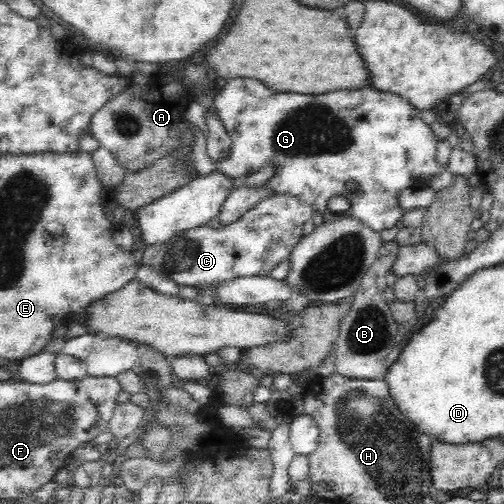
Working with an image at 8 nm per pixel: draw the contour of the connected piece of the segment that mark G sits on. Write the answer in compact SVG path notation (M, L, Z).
M231 78L226 80L226 84L214 92L214 106L218 113L217 120L224 123L224 127L230 134L231 147L227 157L217 160L214 164L212 173L222 174L227 178L234 179L244 176L246 172L258 172L265 166L274 166L274 176L266 182L272 189L272 194L282 193L295 196L301 201L311 204L314 211L323 214L326 221L333 221L340 217L356 217L364 221L368 227L376 230L388 230L396 225L401 225L400 220L403 215L403 209L398 203L398 194L406 188L418 188L418 180L427 180L427 177L439 176L439 173L447 173L446 168L438 162L438 150L436 143L439 142L430 129L430 125L420 118L420 111L412 106L407 100L394 94L393 92L384 92L372 86L362 88L362 90L350 90L350 92L334 92L334 94L322 94L322 96L304 96L304 94L294 94L294 92L274 92L273 89L264 86L260 80L250 80L250 78Z

